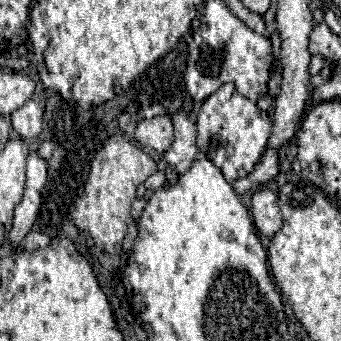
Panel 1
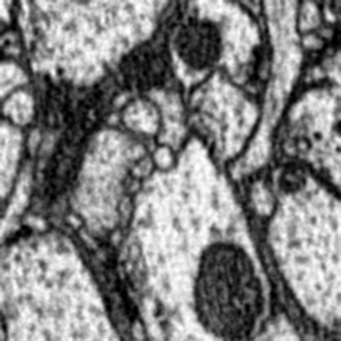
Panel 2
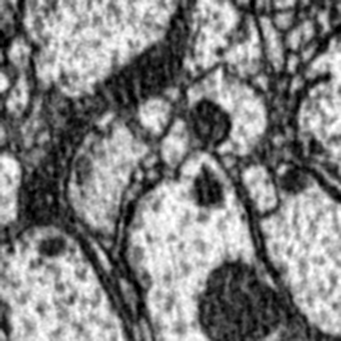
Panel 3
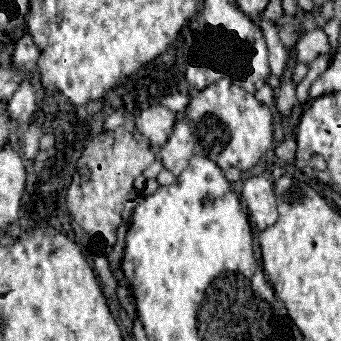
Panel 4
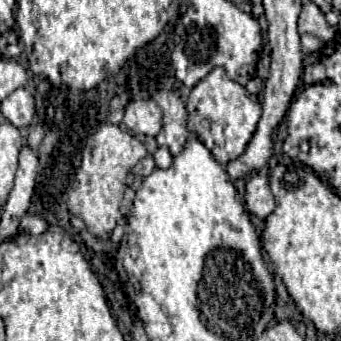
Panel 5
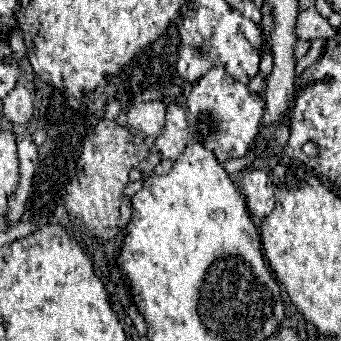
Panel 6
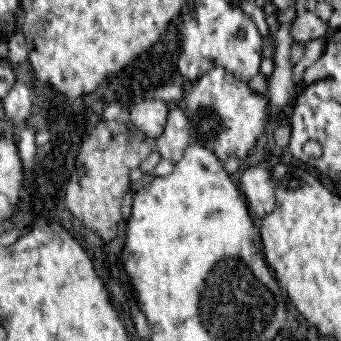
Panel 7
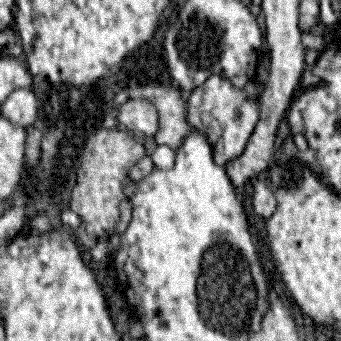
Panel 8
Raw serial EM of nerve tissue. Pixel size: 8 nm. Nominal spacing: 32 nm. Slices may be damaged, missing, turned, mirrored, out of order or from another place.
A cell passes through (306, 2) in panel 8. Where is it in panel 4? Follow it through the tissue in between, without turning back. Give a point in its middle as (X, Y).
(311, 44)

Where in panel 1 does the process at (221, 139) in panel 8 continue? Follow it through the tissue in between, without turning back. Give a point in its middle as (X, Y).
(231, 130)

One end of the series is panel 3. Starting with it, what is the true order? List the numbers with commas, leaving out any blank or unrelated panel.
3, 4, 7, 6, 1, 5, 2, 8

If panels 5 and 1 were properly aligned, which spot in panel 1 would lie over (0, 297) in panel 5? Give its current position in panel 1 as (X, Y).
(6, 309)

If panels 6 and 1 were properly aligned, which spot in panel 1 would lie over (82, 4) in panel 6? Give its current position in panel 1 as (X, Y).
(94, 18)

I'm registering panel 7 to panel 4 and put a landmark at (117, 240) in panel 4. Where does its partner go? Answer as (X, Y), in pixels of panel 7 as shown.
(117, 233)

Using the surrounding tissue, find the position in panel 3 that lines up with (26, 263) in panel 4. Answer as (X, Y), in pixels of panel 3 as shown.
(27, 260)

